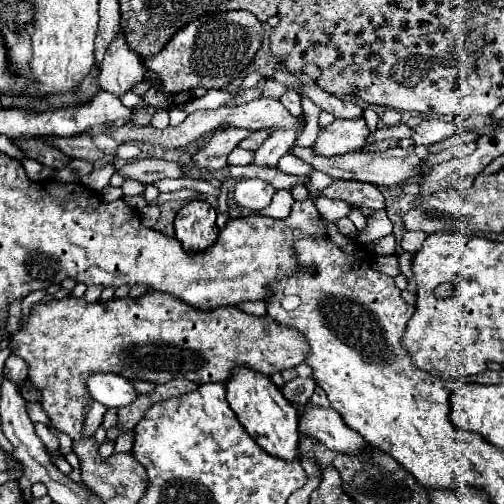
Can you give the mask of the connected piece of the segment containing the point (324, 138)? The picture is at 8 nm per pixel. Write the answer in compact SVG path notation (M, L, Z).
M336 119L328 127L320 129L312 151L322 157L344 155L366 145L366 137L370 135L364 119Z

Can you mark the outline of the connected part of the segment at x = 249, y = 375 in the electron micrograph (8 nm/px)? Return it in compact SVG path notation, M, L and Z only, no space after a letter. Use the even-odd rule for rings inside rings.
M246 367L234 369L232 379L226 383L228 403L232 411L238 415L242 427L248 435L272 457L284 461L296 461L300 457L300 431L298 431L298 411L290 401L284 399L282 391L264 375L254 373Z

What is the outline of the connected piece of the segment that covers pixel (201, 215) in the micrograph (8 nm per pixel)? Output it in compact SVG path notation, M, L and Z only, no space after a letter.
M194 199L176 213L174 229L176 239L186 251L204 251L218 237L216 211L210 203Z

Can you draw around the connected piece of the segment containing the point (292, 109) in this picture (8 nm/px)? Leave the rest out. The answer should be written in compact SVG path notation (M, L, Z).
M287 90L281 97L280 102L293 116L302 115L301 97L295 90Z

